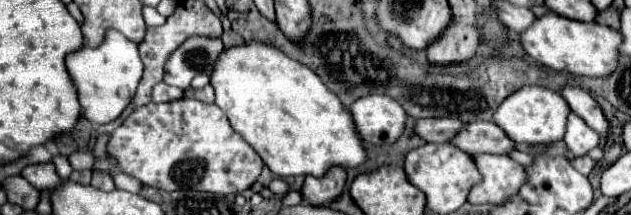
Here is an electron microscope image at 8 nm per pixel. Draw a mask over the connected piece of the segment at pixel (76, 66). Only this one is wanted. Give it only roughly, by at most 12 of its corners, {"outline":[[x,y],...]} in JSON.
{"outline":[[118,31],[66,59],[82,115],[122,115],[142,77],[138,45]]}

